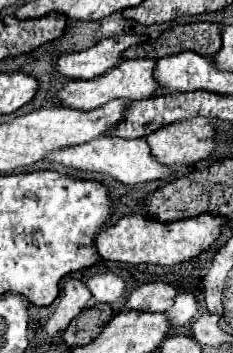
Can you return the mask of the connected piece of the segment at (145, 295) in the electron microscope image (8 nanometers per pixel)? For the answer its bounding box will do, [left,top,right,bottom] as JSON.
[128,282,176,312]

